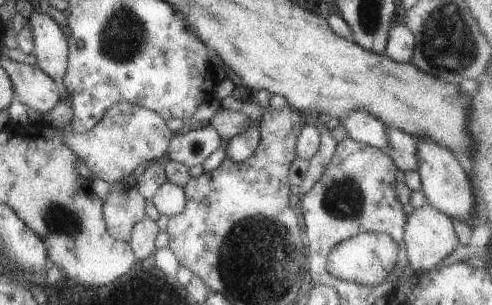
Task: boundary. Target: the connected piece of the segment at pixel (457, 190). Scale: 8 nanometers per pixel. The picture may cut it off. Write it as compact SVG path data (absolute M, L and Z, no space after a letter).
M424 138L416 139L416 156L418 163L416 172L420 177L421 193L425 196L427 203L451 219L469 223L471 215L473 215L475 199L473 199L469 179L465 177L455 156L448 149Z

